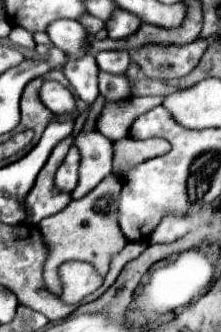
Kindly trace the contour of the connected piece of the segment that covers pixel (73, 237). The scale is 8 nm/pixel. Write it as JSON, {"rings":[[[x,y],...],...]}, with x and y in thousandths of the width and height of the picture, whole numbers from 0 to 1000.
{"rings":[[[489,527],[389,593],[353,605],[317,605],[299,630],[181,666],[172,678],[181,702],[199,726],[217,726],[217,786],[199,792],[199,858],[217,858],[226,883],[271,889],[262,804],[290,786],[398,786],[443,810],[462,834],[489,822],[507,762],[543,762],[543,750],[561,750],[570,738],[570,720],[543,702],[543,684],[525,666],[534,581],[543,581],[543,539],[525,527]]]}

